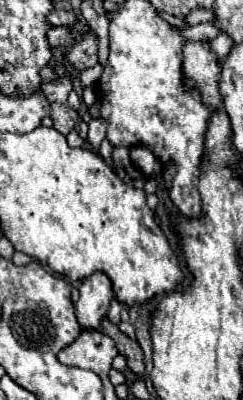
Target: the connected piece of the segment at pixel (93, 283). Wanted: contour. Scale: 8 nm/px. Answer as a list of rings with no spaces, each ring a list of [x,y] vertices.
[[[94,272],[80,286],[80,298],[76,302],[76,316],[82,328],[98,328],[100,320],[106,316],[110,302],[114,298],[112,282],[104,272]]]

